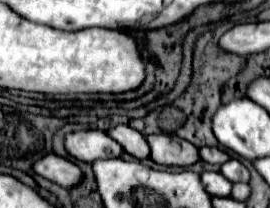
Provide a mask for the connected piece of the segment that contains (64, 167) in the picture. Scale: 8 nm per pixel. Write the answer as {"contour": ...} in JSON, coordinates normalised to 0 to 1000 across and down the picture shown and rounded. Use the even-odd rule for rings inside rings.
{"contour":[[[181,740],[167,760],[152,760],[137,788],[130,788],[130,827],[233,904],[256,904],[256,894],[285,894],[285,875],[300,875],[300,808],[233,760],[233,750],[204,750],[204,740]]]}

